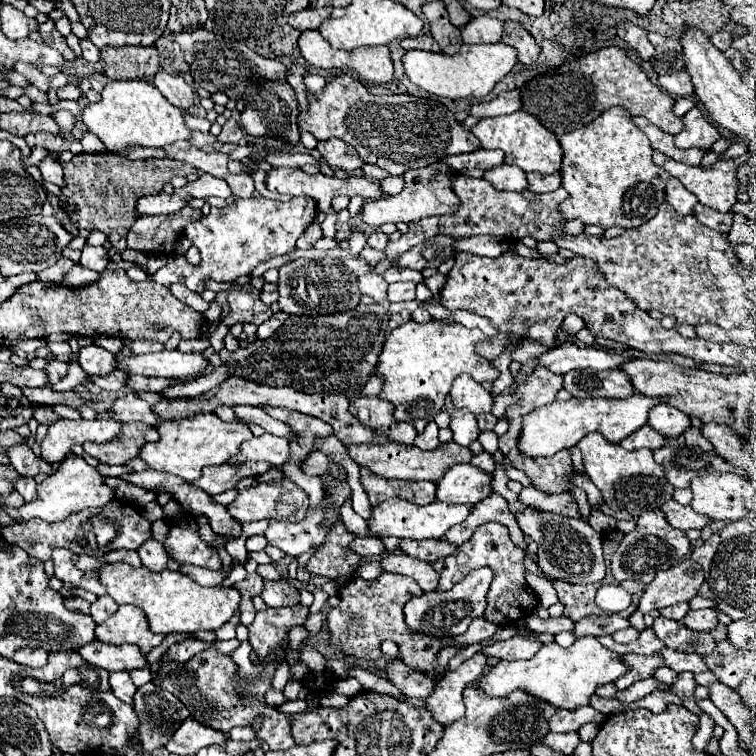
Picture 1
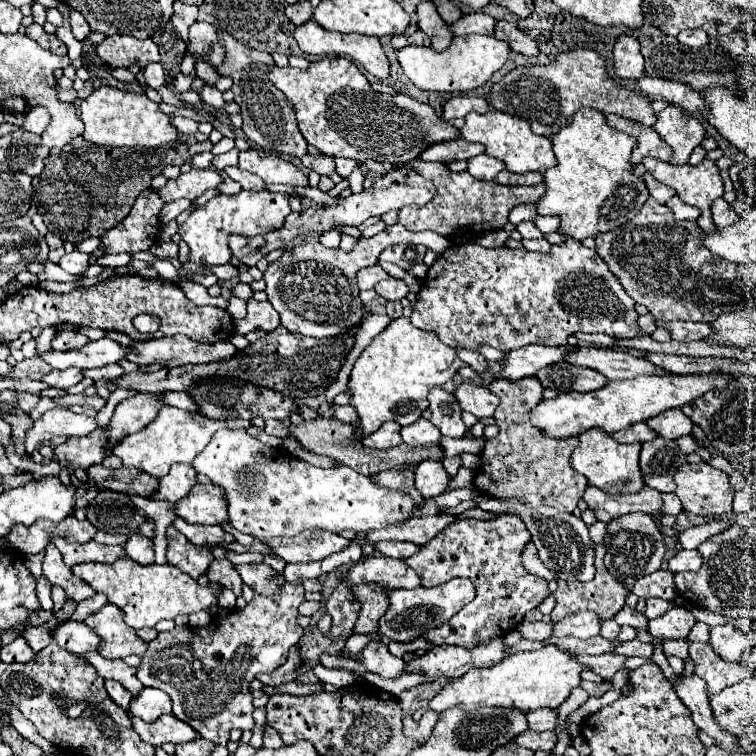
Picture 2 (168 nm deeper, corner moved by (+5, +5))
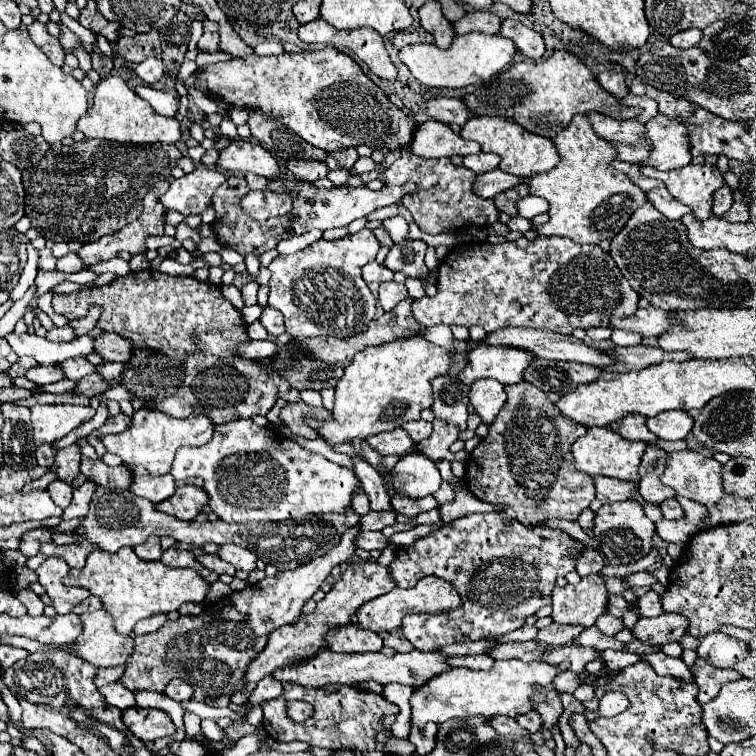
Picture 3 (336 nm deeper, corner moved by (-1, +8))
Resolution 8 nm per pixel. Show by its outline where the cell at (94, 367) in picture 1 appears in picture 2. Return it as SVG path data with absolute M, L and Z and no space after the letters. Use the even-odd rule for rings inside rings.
M62 331L58 337L54 337L52 347L56 351L78 351L82 347L86 347L90 339L78 331Z

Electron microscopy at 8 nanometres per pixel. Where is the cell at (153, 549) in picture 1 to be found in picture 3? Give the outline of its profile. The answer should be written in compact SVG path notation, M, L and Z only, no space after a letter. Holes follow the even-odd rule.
M150 536L144 544L138 544L136 548L134 548L134 552L136 552L136 556L140 558L140 560L160 560L160 556L162 556L162 548L160 548L160 538L158 536Z

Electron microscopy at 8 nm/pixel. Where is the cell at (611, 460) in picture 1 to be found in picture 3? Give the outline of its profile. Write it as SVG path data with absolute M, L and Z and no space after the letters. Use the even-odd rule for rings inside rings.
M588 428L588 432L572 444L576 470L586 472L590 476L602 474L602 476L610 476L610 478L618 478L618 480L626 480L634 484L640 482L638 466L640 466L640 458L644 450L646 450L644 442L624 440L618 432L612 432L608 428Z

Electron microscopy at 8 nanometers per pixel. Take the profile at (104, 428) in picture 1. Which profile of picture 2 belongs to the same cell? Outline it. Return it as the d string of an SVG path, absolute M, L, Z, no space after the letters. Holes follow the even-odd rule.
M56 407L46 411L34 427L26 433L26 451L32 453L38 443L52 441L54 437L76 437L76 435L90 435L98 427L98 421L94 417L76 415L64 407Z

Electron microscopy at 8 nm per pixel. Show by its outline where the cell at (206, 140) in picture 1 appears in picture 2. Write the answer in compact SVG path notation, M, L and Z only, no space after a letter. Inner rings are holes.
M170 117L170 121L184 135L196 135L198 133L198 123L192 121L192 119L186 119L186 117Z

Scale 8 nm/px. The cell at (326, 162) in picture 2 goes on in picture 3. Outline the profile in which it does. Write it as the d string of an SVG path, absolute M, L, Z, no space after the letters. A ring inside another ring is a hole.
M292 160L286 164L286 170L292 172L298 180L306 182L314 182L328 174L326 162L316 162L316 160Z

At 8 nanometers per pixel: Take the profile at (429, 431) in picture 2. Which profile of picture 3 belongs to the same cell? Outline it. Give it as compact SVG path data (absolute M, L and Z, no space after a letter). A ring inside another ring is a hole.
M418 420L418 422L408 422L402 426L404 430L408 430L410 438L414 442L422 442L428 434L432 434L432 424L430 422L424 422L424 420Z

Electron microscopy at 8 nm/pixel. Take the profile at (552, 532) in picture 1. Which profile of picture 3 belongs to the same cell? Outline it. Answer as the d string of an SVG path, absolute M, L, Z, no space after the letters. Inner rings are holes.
M586 548L580 556L578 556L578 564L576 564L576 572L580 576L590 576L590 574L600 574L600 570L604 568L604 558L598 550L594 548Z

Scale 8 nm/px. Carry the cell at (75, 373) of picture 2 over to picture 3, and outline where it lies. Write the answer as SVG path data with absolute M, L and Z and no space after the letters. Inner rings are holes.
M36 366L36 368L30 368L24 376L26 376L30 382L40 384L40 386L44 386L44 384L50 384L50 382L56 382L56 380L62 380L62 378L64 378L64 374L58 370L58 366L56 366L56 368Z

